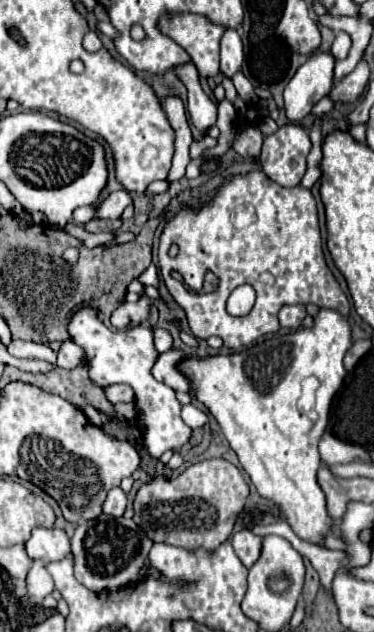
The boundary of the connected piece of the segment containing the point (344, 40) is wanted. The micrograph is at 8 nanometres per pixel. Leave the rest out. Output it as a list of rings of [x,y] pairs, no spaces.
[[[340,31],[340,33],[336,35],[334,43],[332,43],[332,53],[334,53],[336,59],[346,59],[350,47],[352,47],[352,39],[350,39],[350,35],[344,33],[344,31]]]

